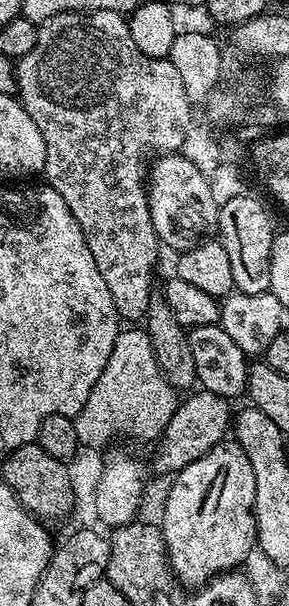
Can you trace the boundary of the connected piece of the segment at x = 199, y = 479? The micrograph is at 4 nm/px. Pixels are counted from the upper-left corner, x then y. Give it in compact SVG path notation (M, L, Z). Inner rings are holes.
M228 438L216 444L198 462L190 462L182 471L175 473L168 497L164 500L164 517L158 520L168 551L168 566L181 585L192 590L208 583L221 570L236 570L251 554L256 542L256 511L254 510L254 470L250 470L250 458L242 454L242 446Z

